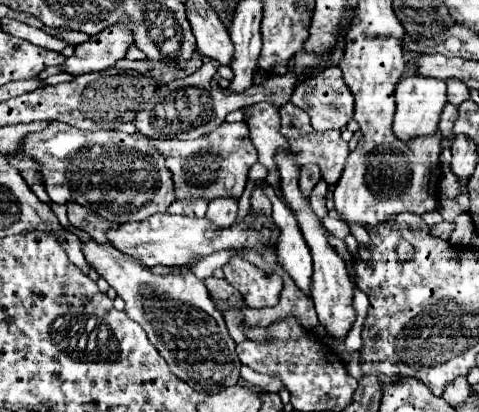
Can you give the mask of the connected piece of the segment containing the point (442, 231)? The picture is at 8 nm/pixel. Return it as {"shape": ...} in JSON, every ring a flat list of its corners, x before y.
{"shape":[[444,220,443,222,431,228,431,236,435,236,435,238,440,238,442,240,448,241,454,228,454,222,447,222]]}

